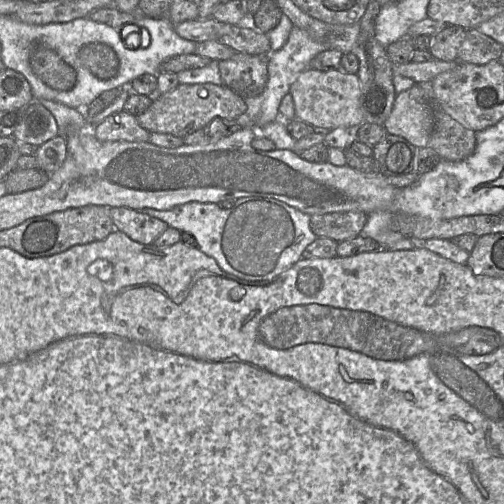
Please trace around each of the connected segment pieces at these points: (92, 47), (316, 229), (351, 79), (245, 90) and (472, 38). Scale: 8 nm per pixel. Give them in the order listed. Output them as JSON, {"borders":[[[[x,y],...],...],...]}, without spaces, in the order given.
{"borders":[[[[90,43],[79,51],[79,60],[94,76],[108,80],[116,76],[119,59],[116,52],[108,45]]],[[[333,212],[312,215],[310,227],[317,237],[331,238],[339,243],[359,236],[366,221],[364,212]]],[[[307,68],[290,87],[296,119],[314,127],[332,130],[338,127],[359,126],[364,122],[361,109],[361,87],[356,74],[341,69],[319,71]]],[[[236,53],[229,59],[218,61],[222,85],[243,98],[260,95],[268,80],[266,57],[267,56]]],[[[475,28],[467,29],[465,40],[458,51],[458,61],[483,65],[499,60],[501,53],[501,45],[493,38]]]]}

